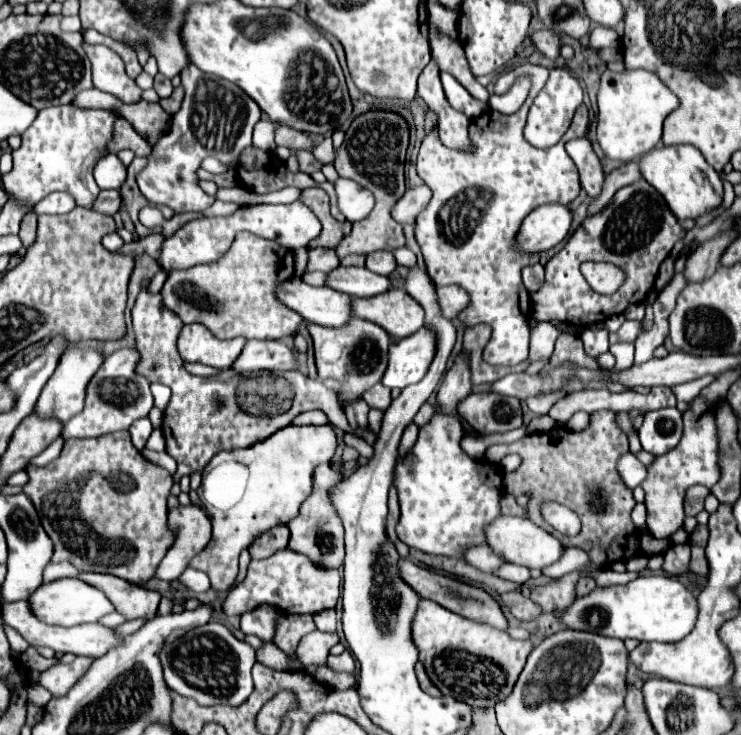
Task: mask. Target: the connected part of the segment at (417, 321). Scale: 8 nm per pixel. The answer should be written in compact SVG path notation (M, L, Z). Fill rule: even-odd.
M400 288L372 298L354 298L352 310L354 316L382 326L392 340L412 336L424 326L424 308Z

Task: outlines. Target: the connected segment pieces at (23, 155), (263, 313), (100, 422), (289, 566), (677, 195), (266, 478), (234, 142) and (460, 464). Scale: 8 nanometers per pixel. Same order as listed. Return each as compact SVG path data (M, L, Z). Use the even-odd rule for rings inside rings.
M72 104L52 106L52 108L40 110L36 120L32 122L32 126L22 134L22 146L12 152L14 168L12 168L12 172L2 176L4 188L10 194L14 194L18 200L30 202L30 204L36 204L38 200L42 200L50 192L68 192L76 198L78 206L92 210L92 206L96 202L96 194L100 194L100 188L92 178L92 168L104 156L104 146L112 138L114 120L116 120L114 112L82 110L82 108L72 108Z
M240 232L232 244L232 248L218 262L200 264L190 270L174 270L168 274L162 286L162 304L180 316L184 324L204 324L218 338L236 338L244 336L246 340L280 340L286 336L294 336L296 328L302 324L302 316L292 312L286 304L280 304L276 290L280 284L294 276L294 252L284 248L272 240L264 240L260 236Z
M120 348L104 360L104 364L88 382L82 412L78 412L76 416L72 416L68 422L62 424L60 436L64 440L104 436L104 434L128 430L128 426L134 420L148 416L148 412L152 410L150 382L140 374L136 374L136 362L138 362L138 352L134 348Z
M288 548L276 552L266 560L252 560L244 582L240 582L224 600L222 610L226 616L240 616L258 606L274 606L284 614L318 614L332 610L340 596L340 572L322 570L314 566L306 556L300 556Z
M658 144L638 158L638 166L642 178L664 196L678 220L698 218L722 202L722 180L718 172L704 160L702 152L690 144Z
M286 426L278 434L272 434L264 442L252 448L238 448L230 452L218 452L208 468L224 462L240 462L250 468L250 498L236 502L232 508L222 510L204 502L212 520L212 540L208 546L190 560L190 568L208 574L212 588L224 592L232 586L238 574L238 558L244 548L268 532L274 526L288 524L300 512L300 504L312 494L312 474L318 464L332 462L336 452L336 434L326 426ZM276 460L276 462L274 462Z
M188 66L180 72L182 78L182 86L186 90L182 108L172 116L170 120L170 128L166 130L166 134L152 146L152 152L148 156L148 164L144 166L144 170L136 176L138 188L140 192L154 204L166 204L168 208L174 210L174 214L184 214L184 212L200 212L206 210L214 198L208 196L200 186L198 186L198 168L200 162L206 156L214 156L220 162L232 162L246 146L252 144L252 128L254 124L260 120L262 110L258 108L258 104L244 94L244 90L240 90L236 84L224 80L224 78L212 78L206 76L204 72L200 72L196 66Z
M442 414L432 416L432 420L420 428L418 442L410 454L396 464L400 500L396 534L410 548L464 560L468 548L486 544L484 528L502 516L500 486L504 482L504 472L500 464L466 456L458 446L456 432L462 432L462 422L458 418Z

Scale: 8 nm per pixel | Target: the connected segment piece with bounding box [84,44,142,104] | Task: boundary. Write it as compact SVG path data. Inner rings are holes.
M84 44L84 50L92 62L92 78L94 86L102 92L114 94L122 102L138 102L142 90L136 86L134 80L130 80L124 72L124 64L120 56L106 46L90 46Z

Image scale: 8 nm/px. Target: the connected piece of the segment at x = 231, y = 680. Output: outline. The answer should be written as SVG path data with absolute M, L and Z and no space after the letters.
M208 622L204 626L186 632L176 638L176 642L164 644L160 650L160 662L164 668L164 680L170 690L194 698L202 706L238 706L252 694L254 682L250 670L256 662L254 648L238 638L218 622Z

